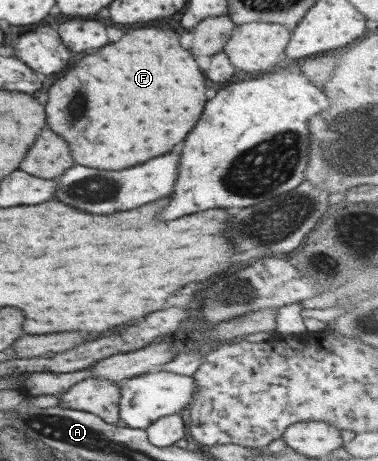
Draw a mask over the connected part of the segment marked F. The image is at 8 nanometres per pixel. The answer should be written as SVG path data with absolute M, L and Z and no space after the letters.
M148 27L148 29L134 29L134 31L128 31L122 39L118 39L114 45L104 45L100 47L96 53L92 55L86 55L78 61L78 67L74 65L72 69L68 69L60 79L56 79L50 87L48 87L48 99L44 103L44 115L46 115L46 127L56 133L58 137L62 137L70 149L70 157L76 165L88 165L92 169L126 169L126 167L132 167L132 165L138 165L138 163L144 163L152 157L158 157L158 155L164 155L168 153L176 143L180 143L186 133L194 127L194 123L198 121L200 113L202 113L202 107L204 107L204 79L202 79L202 73L200 69L196 67L192 55L184 49L178 47L178 35L172 33L172 31L160 31L156 27Z

